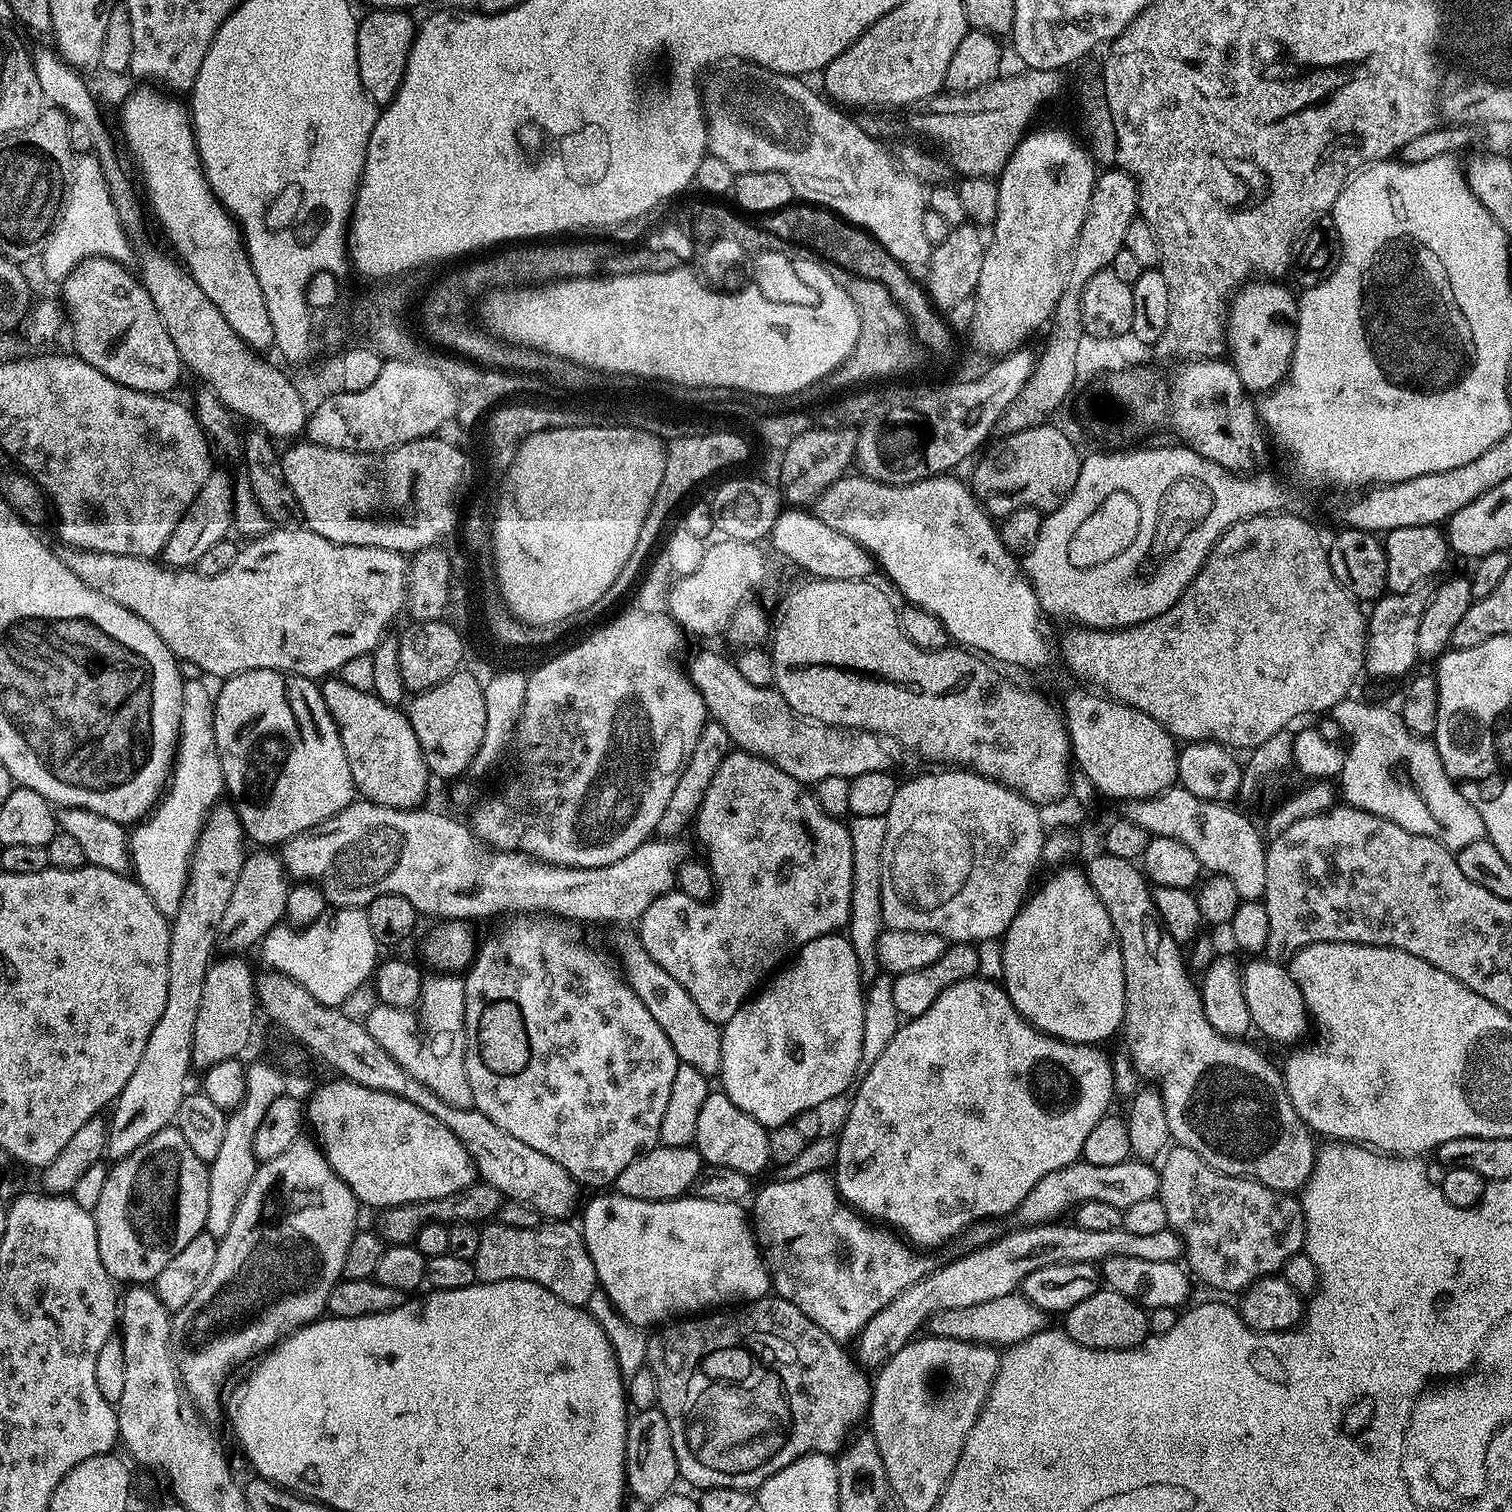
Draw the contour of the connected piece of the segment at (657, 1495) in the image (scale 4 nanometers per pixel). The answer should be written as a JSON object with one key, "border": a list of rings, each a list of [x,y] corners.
{"border":[[[659,1406],[636,1412],[628,1421],[626,1434],[626,1462],[624,1479],[629,1493],[632,1492],[645,1506],[656,1504],[673,1491],[678,1484],[678,1462],[674,1458],[674,1438],[670,1438],[670,1422]]]}

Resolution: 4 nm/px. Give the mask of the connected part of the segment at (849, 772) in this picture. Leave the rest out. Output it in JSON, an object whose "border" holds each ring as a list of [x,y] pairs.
{"border":[[[716,652],[698,653],[686,667],[686,675],[708,704],[709,717],[726,726],[729,741],[737,749],[753,752],[755,756],[770,761],[800,784],[815,786],[821,780],[831,777],[852,780],[858,774],[892,772],[895,764],[906,755],[901,744],[883,732],[871,732],[865,728],[840,728],[837,724],[823,724],[821,720],[800,716],[775,687],[754,686],[754,682],[742,678],[742,670],[738,670],[736,663]]]}

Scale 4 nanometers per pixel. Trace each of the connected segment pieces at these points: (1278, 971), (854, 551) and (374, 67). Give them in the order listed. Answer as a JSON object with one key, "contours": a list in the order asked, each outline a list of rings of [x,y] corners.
{"contours":[[[[1252,958],[1248,962],[1243,965],[1240,977],[1244,983],[1246,1007],[1250,1009],[1253,1029],[1287,1046],[1303,1041],[1304,1031],[1310,1028],[1310,1017],[1291,971],[1284,964],[1275,964],[1263,958]]],[[[792,506],[781,511],[774,522],[770,537],[772,548],[781,552],[786,559],[798,564],[809,577],[817,580],[867,580],[874,572],[874,558],[854,538],[834,530],[834,526],[826,526],[815,511],[805,510],[800,506]]],[[[377,8],[369,11],[368,16],[361,15],[356,25],[356,58],[355,71],[358,73],[358,84],[364,87],[364,92],[379,106],[387,106],[396,97],[396,91],[404,80],[404,71],[408,65],[408,55],[412,49],[412,39],[416,36],[417,21],[412,21],[407,11],[399,8]]]]}

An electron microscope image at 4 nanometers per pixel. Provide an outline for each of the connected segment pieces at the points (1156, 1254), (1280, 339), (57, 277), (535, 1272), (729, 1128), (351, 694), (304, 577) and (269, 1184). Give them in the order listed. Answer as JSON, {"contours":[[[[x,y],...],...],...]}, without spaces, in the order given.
{"contours":[[[[1049,1222],[1044,1225],[1022,1226],[1018,1232],[1012,1232],[1004,1237],[995,1239],[991,1244],[977,1247],[972,1253],[960,1257],[945,1268],[931,1271],[917,1284],[912,1284],[890,1306],[878,1312],[861,1330],[854,1341],[854,1356],[865,1369],[876,1370],[887,1362],[898,1350],[902,1350],[912,1343],[914,1337],[923,1329],[926,1321],[939,1312],[948,1310],[966,1310],[966,1306],[978,1306],[982,1302],[990,1302],[994,1298],[1006,1298],[1013,1295],[1023,1285],[1024,1279],[1034,1270],[1042,1270],[1051,1264],[1092,1264],[1108,1260],[1112,1256],[1126,1258],[1140,1258],[1142,1262],[1177,1262],[1184,1256],[1182,1238],[1171,1228],[1158,1230],[1158,1234],[1130,1234],[1123,1228],[1118,1230],[1082,1230],[1075,1222]]],[[[1249,282],[1245,284],[1243,288],[1239,289],[1230,300],[1230,311],[1226,317],[1226,348],[1230,353],[1230,363],[1232,367],[1236,369],[1236,373],[1242,378],[1242,386],[1250,394],[1257,394],[1256,392],[1260,392],[1259,394],[1267,394],[1271,392],[1272,389],[1277,388],[1278,385],[1283,384],[1288,374],[1288,368],[1292,364],[1292,355],[1294,354],[1294,346],[1296,345],[1296,313],[1298,311],[1298,300],[1294,292],[1292,296],[1291,290],[1283,288],[1280,284],[1283,283]]],[[[91,153],[77,155],[72,163],[72,175],[64,194],[63,206],[56,223],[40,246],[40,264],[45,276],[56,284],[63,283],[85,259],[105,258],[126,264],[132,254],[130,236],[120,220],[112,200],[100,161]]],[[[488,1222],[480,1228],[480,1237],[478,1238],[478,1254],[475,1258],[476,1274],[477,1277],[485,1284],[497,1284],[503,1280],[529,1280],[538,1286],[542,1286],[546,1290],[550,1290],[550,1294],[554,1294],[562,1302],[567,1304],[574,1304],[577,1306],[587,1305],[590,1294],[594,1294],[598,1290],[596,1282],[596,1271],[594,1270],[594,1262],[590,1262],[590,1254],[584,1245],[584,1236],[580,1233],[579,1227],[572,1222],[544,1222],[541,1223],[539,1228],[531,1228],[530,1230],[518,1230],[514,1226],[506,1226],[499,1222]]],[[[712,1090],[709,1091],[701,1113],[698,1114],[694,1147],[705,1165],[738,1170],[750,1178],[756,1178],[756,1175],[770,1164],[769,1133],[769,1129],[763,1128],[757,1120],[750,1118],[750,1114],[738,1110],[738,1106],[730,1102],[730,1098],[723,1090]]],[[[339,678],[325,679],[319,689],[342,738],[342,750],[346,750],[346,762],[350,762],[357,793],[370,803],[387,808],[421,807],[428,792],[430,773],[407,715],[372,692],[346,686]]],[[[276,526],[264,536],[249,539],[245,543],[248,545],[243,545],[240,548],[234,566],[230,566],[230,570],[226,570],[226,574],[214,574],[214,578],[199,576],[195,570],[177,570],[163,566],[155,559],[142,556],[82,552],[75,548],[65,547],[64,552],[59,553],[59,557],[60,561],[64,563],[64,567],[70,569],[72,575],[77,576],[80,583],[87,586],[90,592],[102,594],[105,600],[118,602],[118,606],[126,606],[134,614],[138,614],[138,618],[142,618],[142,622],[150,622],[150,626],[154,626],[154,630],[158,630],[158,638],[162,638],[162,642],[166,642],[169,650],[185,665],[187,665],[186,663],[197,664],[202,671],[209,672],[212,676],[220,676],[219,678],[236,676],[239,672],[269,668],[275,672],[286,672],[290,676],[303,676],[306,680],[316,682],[329,674],[339,673],[340,668],[346,666],[346,662],[350,662],[350,658],[371,654],[379,645],[380,640],[389,635],[391,628],[388,627],[399,618],[400,612],[402,616],[406,608],[409,561],[406,559],[405,553],[402,552],[386,550],[378,546],[335,544],[322,538],[322,534],[314,534],[311,530],[287,532],[288,530],[287,527]]],[[[301,1138],[294,1141],[290,1150],[278,1154],[278,1158],[263,1161],[257,1167],[254,1182],[250,1182],[250,1190],[246,1190],[246,1194],[242,1194],[242,1202],[238,1202],[238,1214],[234,1214],[234,1222],[230,1222],[230,1230],[226,1230],[226,1234],[219,1237],[218,1258],[214,1258],[214,1266],[206,1277],[206,1282],[198,1286],[198,1294],[194,1294],[194,1298],[190,1298],[190,1302],[186,1302],[186,1306],[182,1306],[182,1310],[178,1310],[172,1317],[172,1356],[176,1359],[176,1369],[180,1371],[180,1382],[185,1393],[201,1413],[209,1414],[208,1412],[214,1411],[219,1404],[221,1407],[220,1387],[223,1386],[224,1375],[231,1370],[232,1364],[238,1363],[239,1360],[251,1361],[259,1357],[274,1345],[279,1344],[283,1337],[291,1336],[298,1329],[321,1319],[328,1307],[330,1290],[344,1275],[346,1250],[350,1250],[350,1242],[358,1231],[356,1219],[359,1218],[362,1208],[356,1195],[350,1190],[350,1186],[346,1186],[346,1182],[342,1182],[342,1178],[338,1178],[338,1174],[334,1174],[334,1170],[328,1165],[328,1160],[324,1157],[319,1143],[309,1140]]]]}

